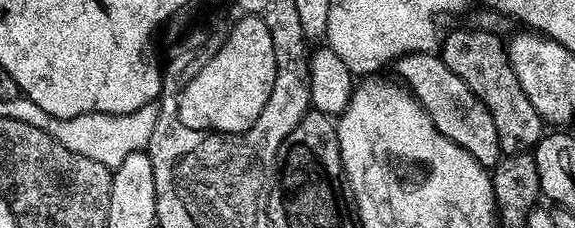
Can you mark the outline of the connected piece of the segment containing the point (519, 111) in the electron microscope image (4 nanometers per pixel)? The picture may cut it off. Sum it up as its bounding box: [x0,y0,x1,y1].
[440,28,544,155]

